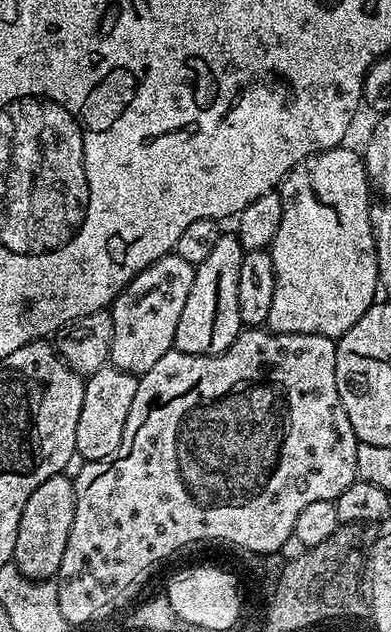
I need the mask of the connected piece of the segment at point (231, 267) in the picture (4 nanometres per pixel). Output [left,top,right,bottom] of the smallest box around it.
[173,232,247,355]

